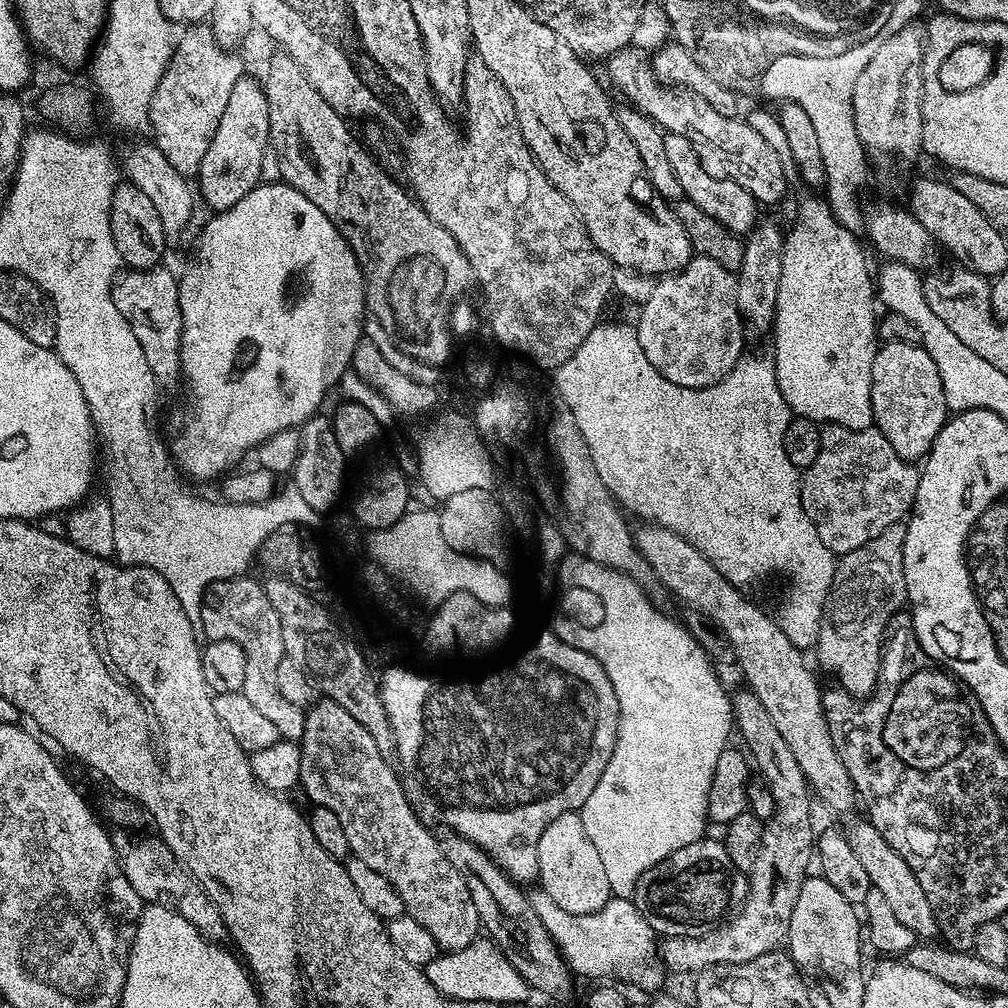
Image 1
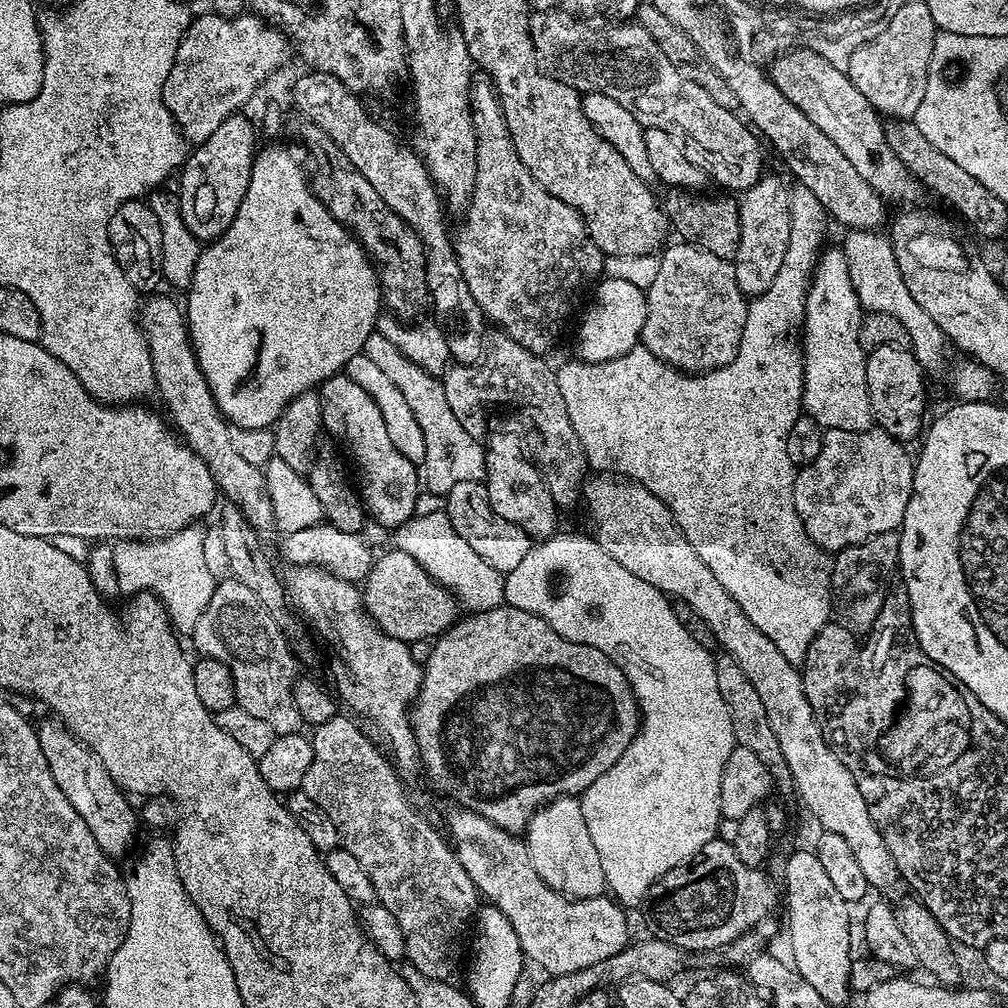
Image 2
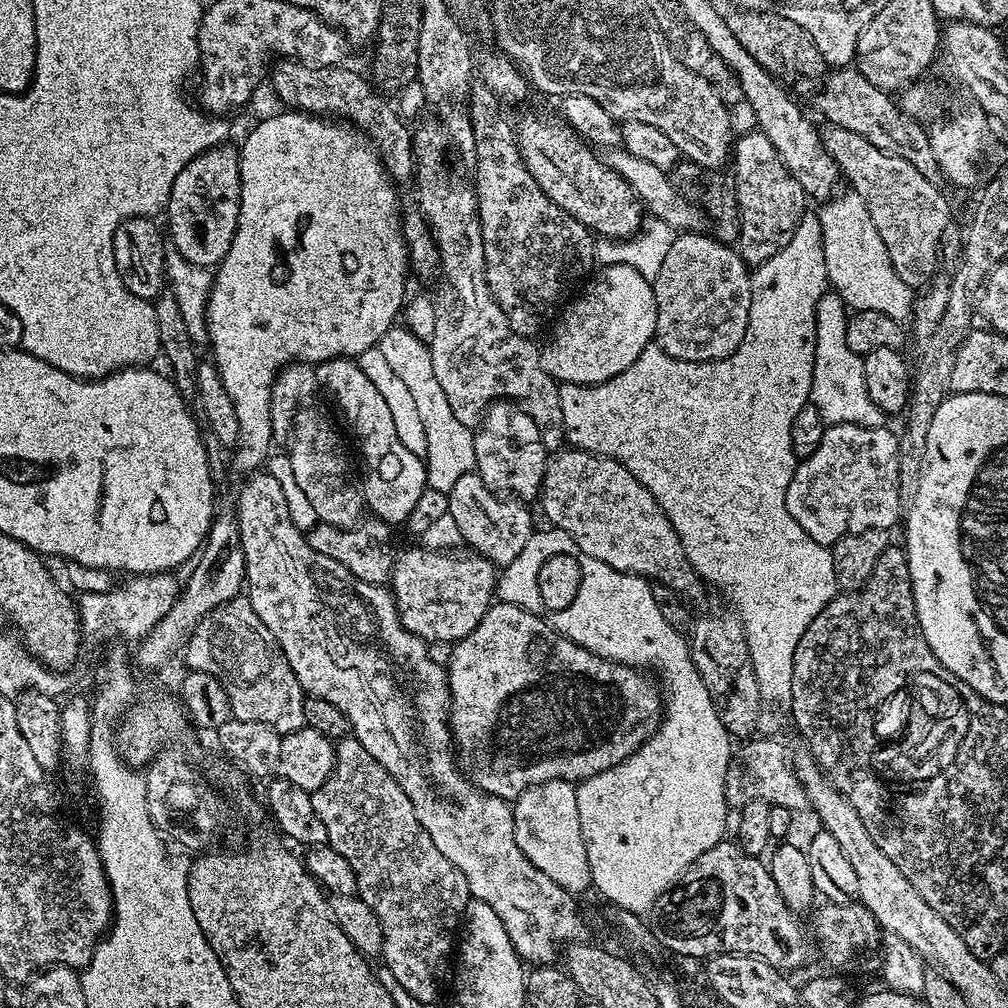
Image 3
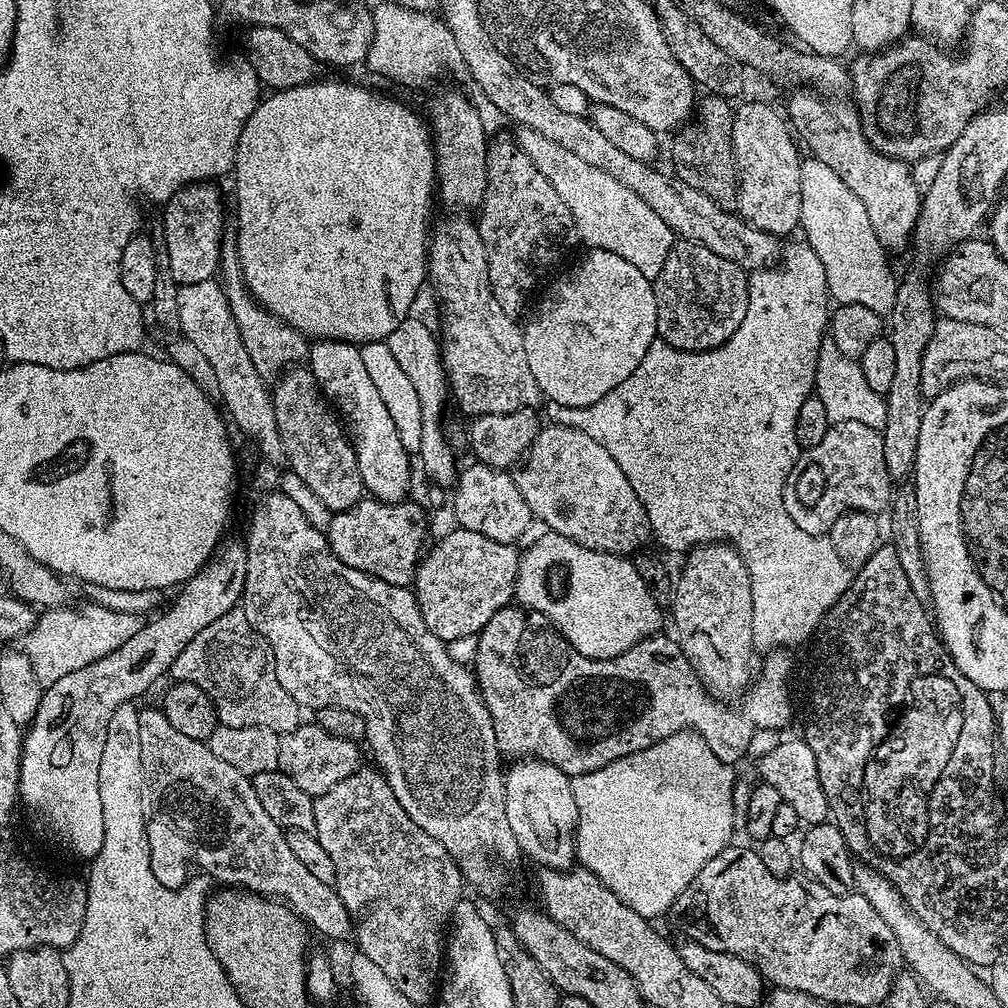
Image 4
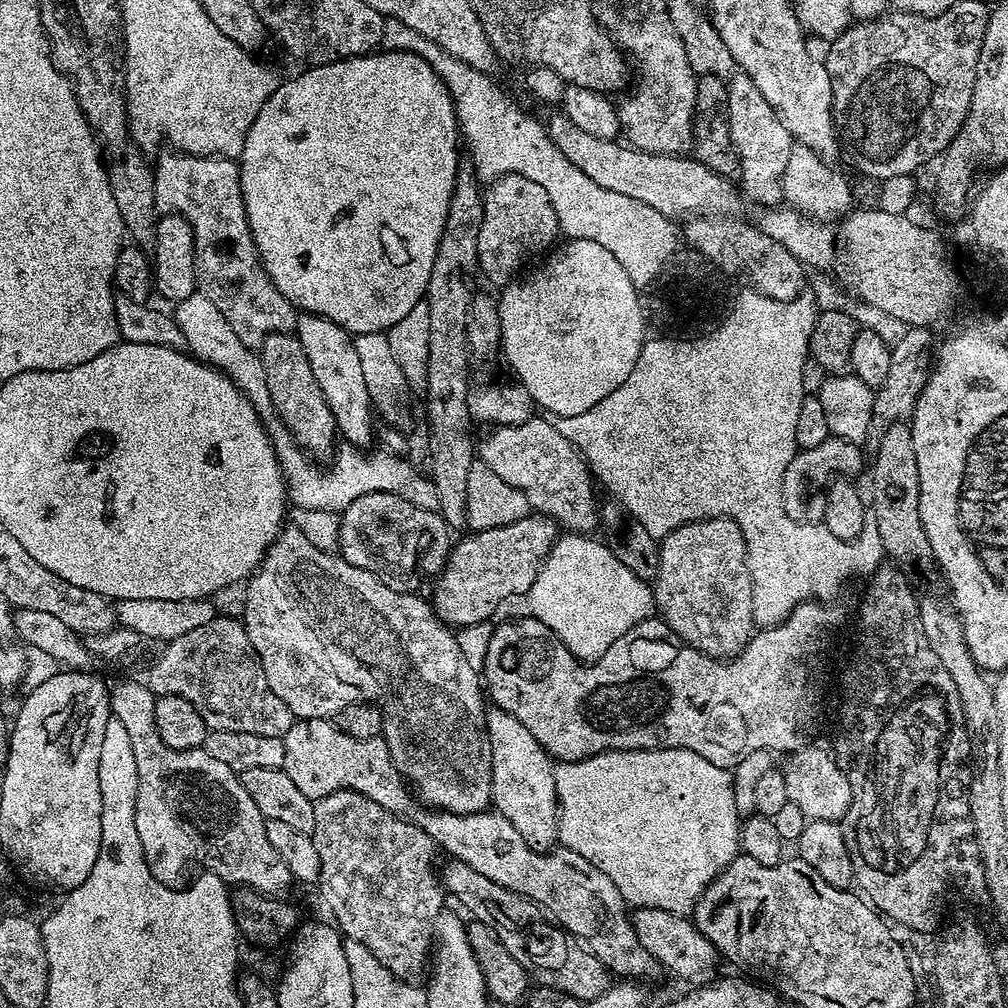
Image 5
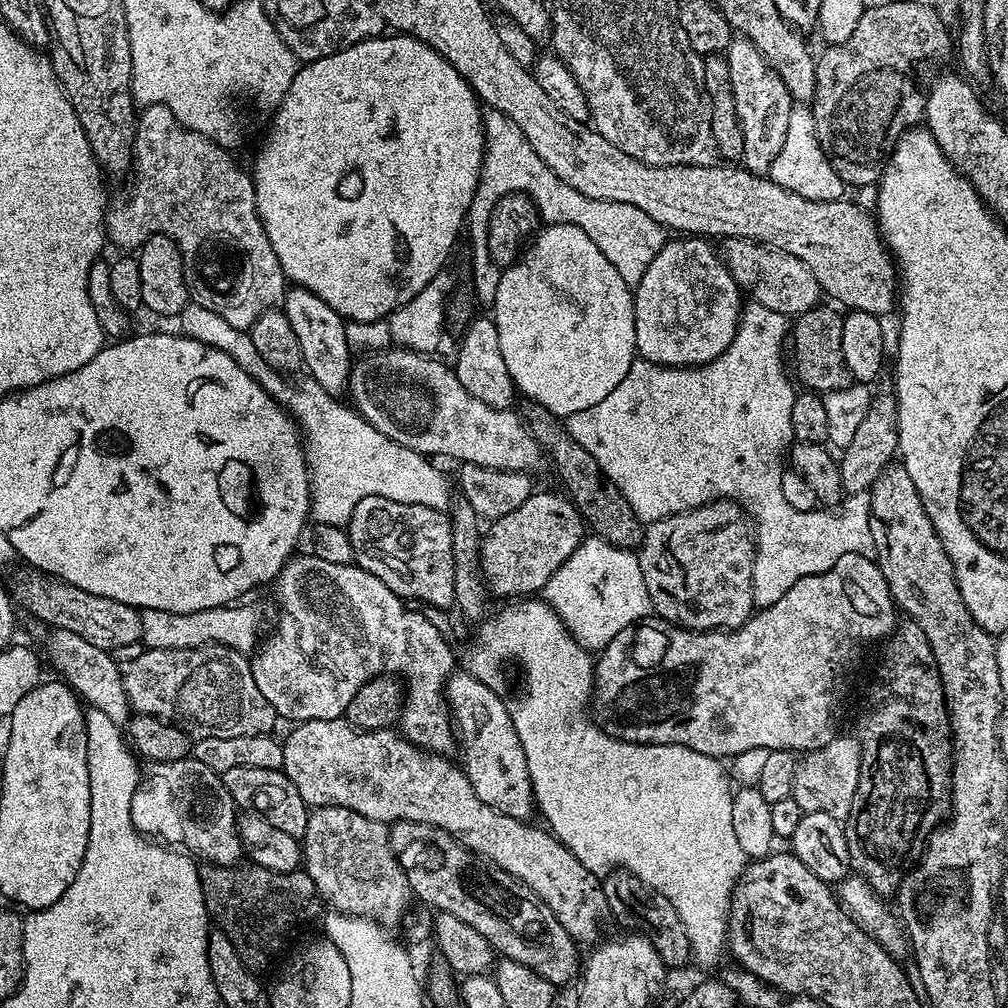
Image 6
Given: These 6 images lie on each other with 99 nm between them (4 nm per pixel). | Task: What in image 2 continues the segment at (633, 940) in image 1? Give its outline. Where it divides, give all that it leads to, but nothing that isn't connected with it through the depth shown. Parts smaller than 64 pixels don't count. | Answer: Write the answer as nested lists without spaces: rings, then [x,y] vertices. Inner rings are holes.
[[[469,808],[453,809],[448,816],[447,835],[456,860],[470,874],[477,893],[506,914],[510,926],[514,926],[514,934],[518,934],[525,957],[548,972],[544,974],[549,977],[570,974],[594,966],[594,962],[602,962],[628,947],[628,920],[624,917],[625,909],[615,899],[602,895],[574,900],[554,891],[538,878],[538,870],[534,870],[528,857],[527,843],[519,835],[494,826],[494,822]]]

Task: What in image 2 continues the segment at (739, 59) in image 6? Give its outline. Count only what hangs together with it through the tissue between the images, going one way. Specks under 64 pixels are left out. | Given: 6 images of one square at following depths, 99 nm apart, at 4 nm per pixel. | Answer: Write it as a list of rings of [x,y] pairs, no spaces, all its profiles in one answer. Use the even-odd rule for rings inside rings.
[[[761,175],[754,186],[744,189],[739,197],[740,206],[740,241],[734,257],[734,276],[738,278],[738,286],[745,297],[751,298],[767,290],[770,282],[774,282],[778,270],[782,270],[782,258],[786,254],[786,246],[790,243],[790,196],[789,185],[784,185],[776,176]]]

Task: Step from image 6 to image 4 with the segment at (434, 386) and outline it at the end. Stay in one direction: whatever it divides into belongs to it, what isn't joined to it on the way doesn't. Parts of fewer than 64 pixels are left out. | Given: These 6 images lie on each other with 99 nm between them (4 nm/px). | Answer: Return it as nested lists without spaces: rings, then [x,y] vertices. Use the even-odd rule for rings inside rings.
[[[555,422],[549,425],[541,427],[514,472],[518,490],[533,517],[539,523],[541,520],[547,531],[570,538],[578,546],[622,557],[639,553],[650,540],[646,510],[610,450],[582,430]]]

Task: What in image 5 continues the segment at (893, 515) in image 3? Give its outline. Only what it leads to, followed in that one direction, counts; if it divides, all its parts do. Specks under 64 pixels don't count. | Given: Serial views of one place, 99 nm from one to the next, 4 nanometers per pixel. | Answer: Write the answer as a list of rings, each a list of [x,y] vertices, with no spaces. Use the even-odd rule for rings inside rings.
[[[830,438],[822,442],[822,446],[805,448],[797,451],[792,461],[783,465],[780,473],[780,497],[784,503],[786,514],[799,524],[815,524],[823,521],[826,510],[827,487],[830,478],[839,474],[844,478],[852,478],[855,472],[865,471],[866,456],[860,453],[861,445],[851,440]]]

